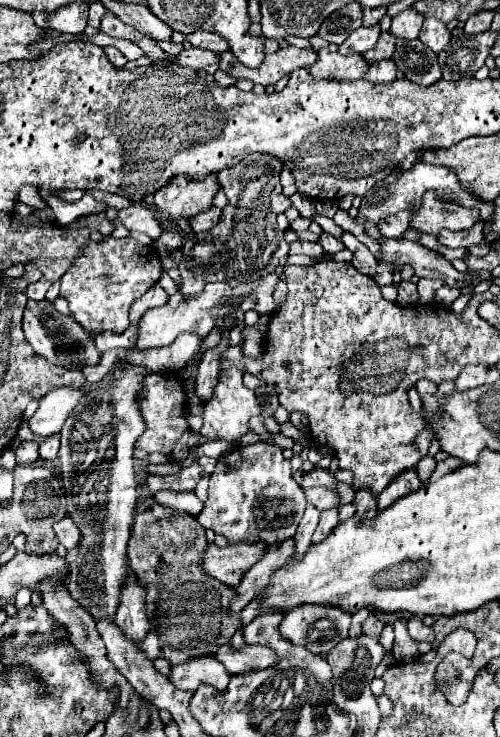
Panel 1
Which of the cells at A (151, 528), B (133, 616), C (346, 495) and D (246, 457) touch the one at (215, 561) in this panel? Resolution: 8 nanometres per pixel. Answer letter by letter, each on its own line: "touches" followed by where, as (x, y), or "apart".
A: touches (212, 575)
B: apart
C: apart
D: touches (243, 542)

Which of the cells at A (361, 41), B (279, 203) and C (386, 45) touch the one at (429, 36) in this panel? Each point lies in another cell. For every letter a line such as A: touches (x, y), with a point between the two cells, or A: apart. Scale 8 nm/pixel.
A: apart
B: apart
C: apart

